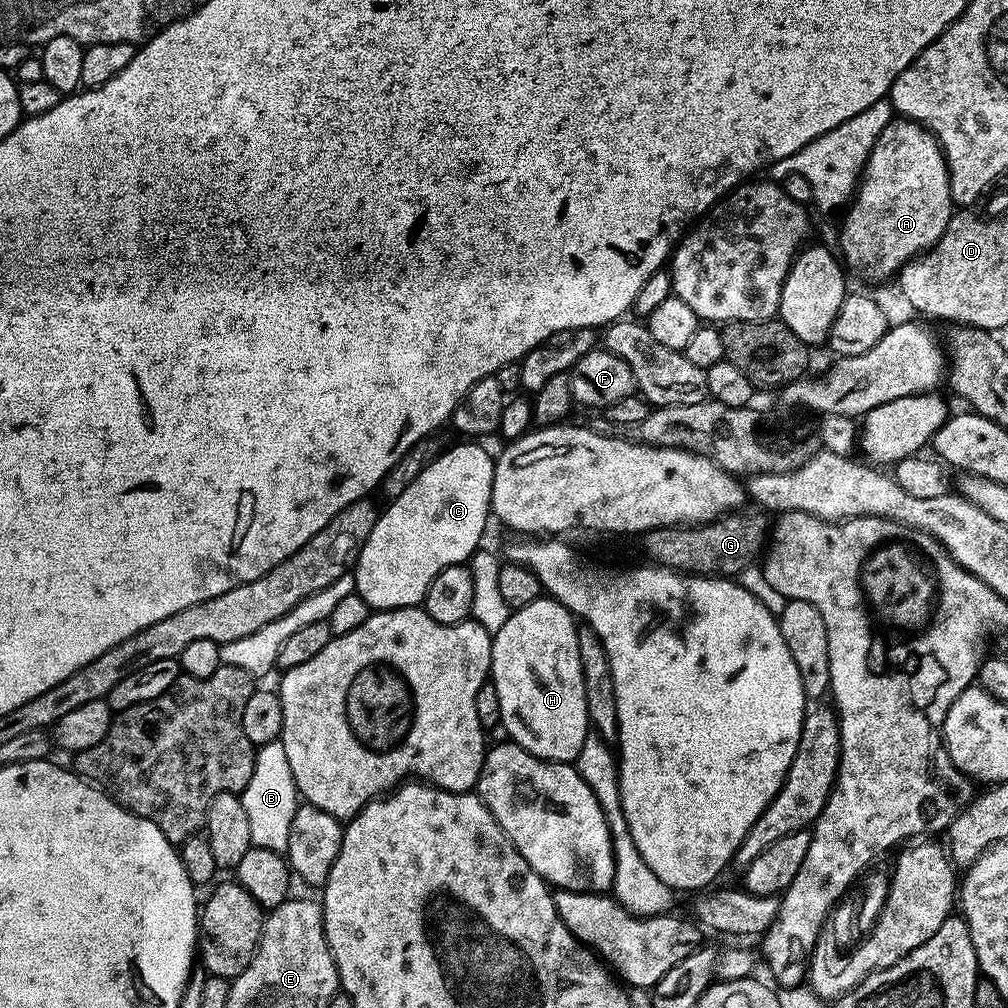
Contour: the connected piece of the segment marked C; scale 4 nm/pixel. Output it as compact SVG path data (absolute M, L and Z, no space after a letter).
M460 442L450 450L445 449L430 466L420 472L385 511L377 517L370 538L363 544L353 569L356 592L371 609L388 611L394 608L417 607L429 589L430 582L450 565L469 561L481 545L481 538L490 521L493 470L495 459L478 442Z

